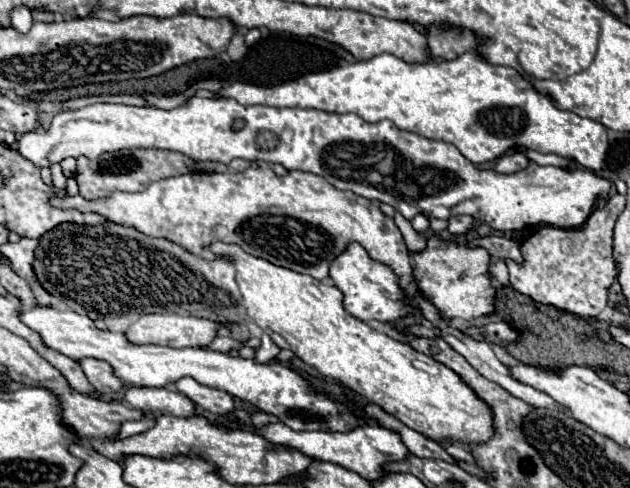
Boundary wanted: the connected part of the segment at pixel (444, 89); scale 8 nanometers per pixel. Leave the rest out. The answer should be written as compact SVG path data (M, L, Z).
M474 50L454 60L430 58L426 62L404 62L394 54L380 54L342 68L306 74L272 88L242 82L228 84L218 95L234 98L244 106L300 106L336 114L354 112L366 122L392 120L402 130L454 144L474 164L494 160L510 148L524 146L542 154L564 156L600 174L608 150L606 128L600 122L556 108L550 96L540 94L514 68L492 66Z

